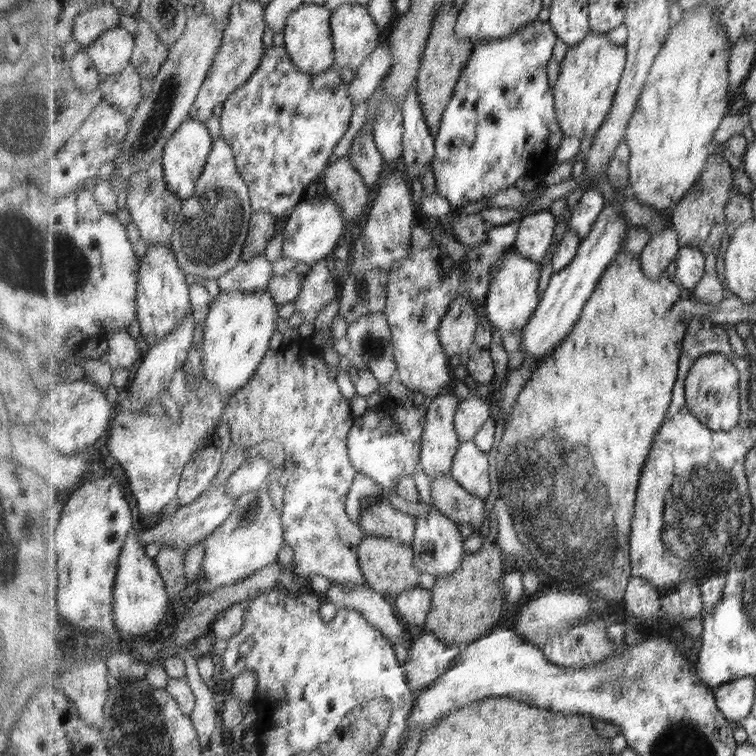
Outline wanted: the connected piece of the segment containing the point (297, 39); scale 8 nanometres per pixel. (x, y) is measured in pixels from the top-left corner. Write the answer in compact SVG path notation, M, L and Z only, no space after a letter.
M315 4L301 5L287 19L284 30L284 47L291 60L305 74L321 74L333 68L334 64L334 36L331 26L332 10L326 6Z

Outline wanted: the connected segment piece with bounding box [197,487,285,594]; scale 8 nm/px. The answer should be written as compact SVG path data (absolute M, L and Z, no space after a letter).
M266 487L244 494L237 500L227 521L202 541L204 557L197 584L202 594L231 586L277 562L277 554L285 544L284 533L282 515L273 507Z

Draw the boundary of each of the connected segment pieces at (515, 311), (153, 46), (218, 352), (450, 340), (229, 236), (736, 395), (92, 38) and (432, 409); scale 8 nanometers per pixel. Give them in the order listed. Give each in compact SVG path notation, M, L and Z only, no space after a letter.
M511 248L509 255L503 259L499 273L495 275L485 304L487 318L497 333L515 332L515 330L522 332L529 325L540 306L539 280L541 280L539 262L523 257L517 250L513 251Z
M140 13L133 17L138 25L138 32L135 33L136 44L130 64L136 66L143 77L155 78L168 59L167 52L150 22L145 20Z
M269 290L251 294L229 291L214 297L202 340L202 365L209 383L221 392L239 391L254 378L271 346L276 322L281 318L279 308L281 305Z
M465 297L456 298L447 310L439 327L439 336L447 356L465 354L474 344L476 332L479 327L479 318L476 307L465 300Z
M222 136L215 137L195 194L183 200L182 213L175 223L172 246L183 271L214 280L229 274L242 262L252 213L250 186L239 172L234 149Z
M714 356L694 362L686 380L687 406L711 430L730 431L739 424L742 413L740 396L740 373L733 361Z
M99 4L75 19L72 47L94 45L103 34L119 27L121 13L112 4Z
M445 393L428 405L420 465L429 480L449 473L454 465L456 452L462 443L455 426L459 403L458 394Z

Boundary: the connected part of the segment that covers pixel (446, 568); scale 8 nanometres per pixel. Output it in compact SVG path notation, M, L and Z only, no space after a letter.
M431 504L428 515L417 517L416 533L412 544L415 551L415 562L420 572L427 572L435 578L451 576L461 565L465 552L465 538L459 532L459 523L445 515L436 505Z

